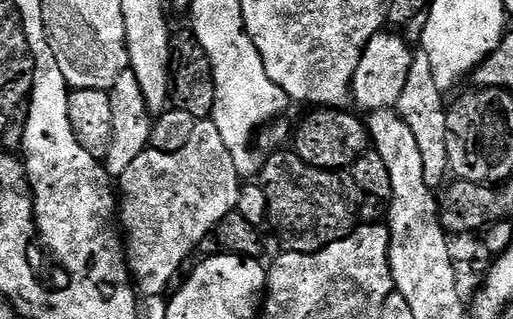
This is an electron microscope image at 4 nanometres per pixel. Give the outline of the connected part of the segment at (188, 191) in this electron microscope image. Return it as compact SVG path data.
M211 117L196 120L190 141L186 141L178 153L152 151L135 159L130 177L121 178L118 183L118 223L122 228L124 253L132 272L132 282L141 296L165 294L168 282L179 273L188 254L199 248L206 233L210 233L222 217L236 211L241 186L242 176L234 169L234 157L230 157L230 149L226 149L218 134L218 125L214 125Z

